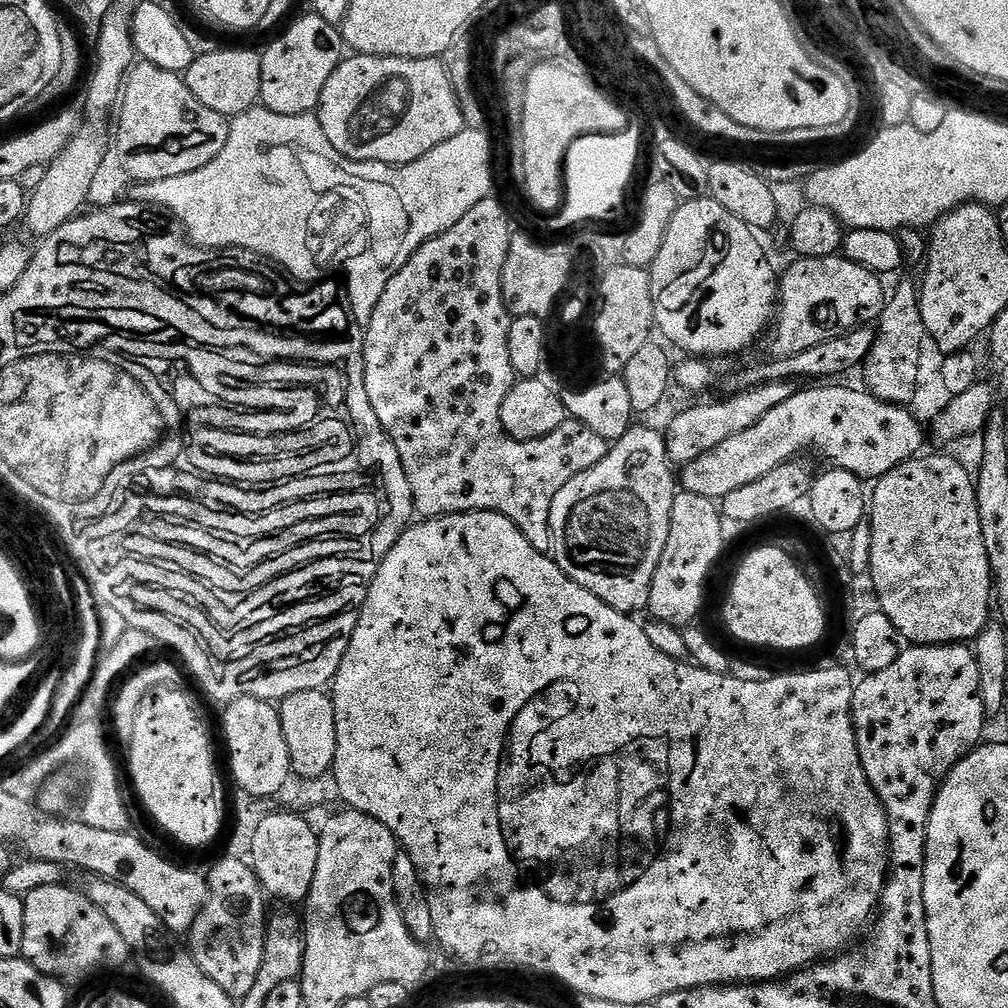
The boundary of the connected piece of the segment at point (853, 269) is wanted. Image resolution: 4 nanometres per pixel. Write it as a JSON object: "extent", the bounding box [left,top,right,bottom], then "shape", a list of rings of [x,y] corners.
{"extent":[771,254,886,357],"shape":[[[843,254],[822,258],[805,256],[793,261],[778,280],[778,311],[771,333],[773,357],[802,354],[802,350],[810,350],[818,342],[879,321],[886,301],[885,281],[866,270],[866,266],[850,262]]]}

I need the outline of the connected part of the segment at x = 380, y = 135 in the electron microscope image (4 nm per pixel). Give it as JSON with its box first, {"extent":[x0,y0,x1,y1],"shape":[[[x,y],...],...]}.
{"extent":[318,55,464,164],"shape":[[[349,55],[330,74],[318,109],[330,146],[347,160],[409,164],[464,131],[462,110],[443,59]]]}

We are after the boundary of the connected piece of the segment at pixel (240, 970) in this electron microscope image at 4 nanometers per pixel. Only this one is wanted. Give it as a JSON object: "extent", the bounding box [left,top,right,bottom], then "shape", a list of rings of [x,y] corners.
{"extent":[186,854,270,998],"shape":[[[231,854],[225,857],[213,866],[212,873],[207,873],[209,898],[187,933],[186,948],[210,982],[218,982],[228,996],[242,998],[250,994],[258,970],[262,970],[264,929],[270,911],[264,905],[266,893],[251,863]]]}

